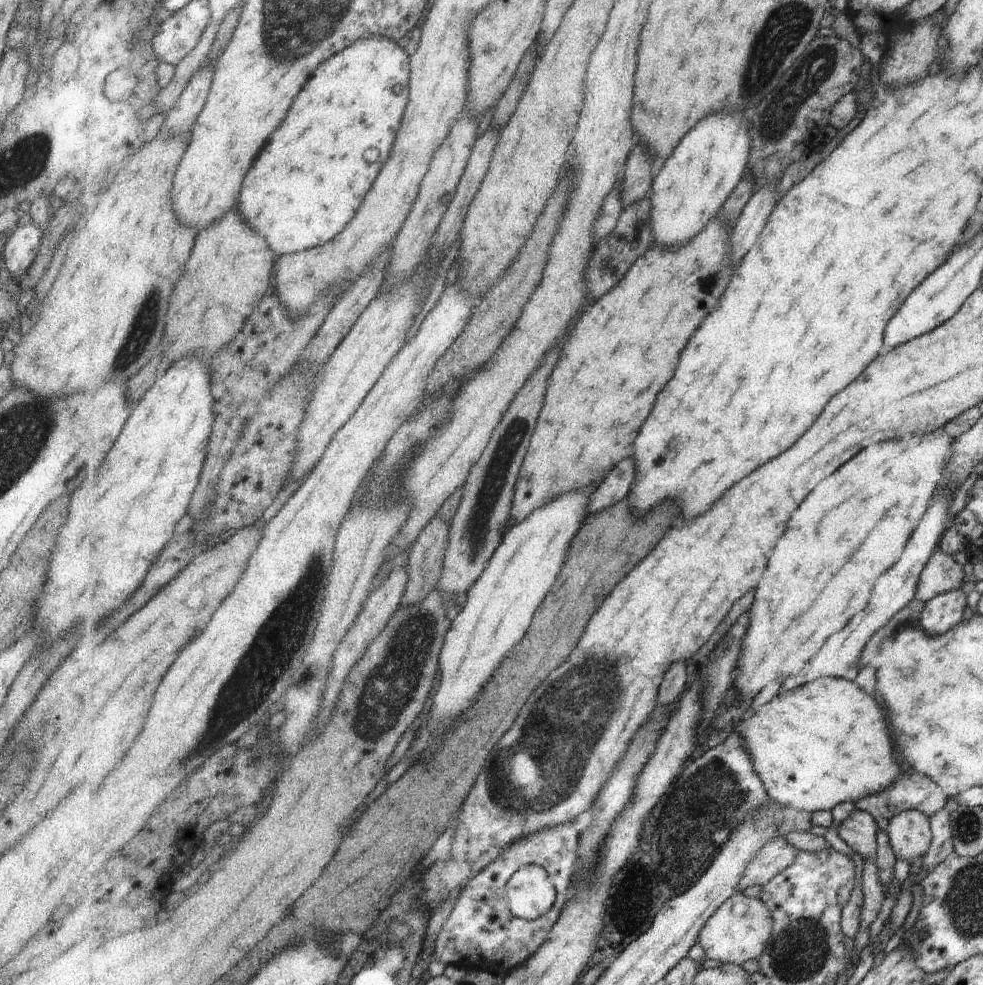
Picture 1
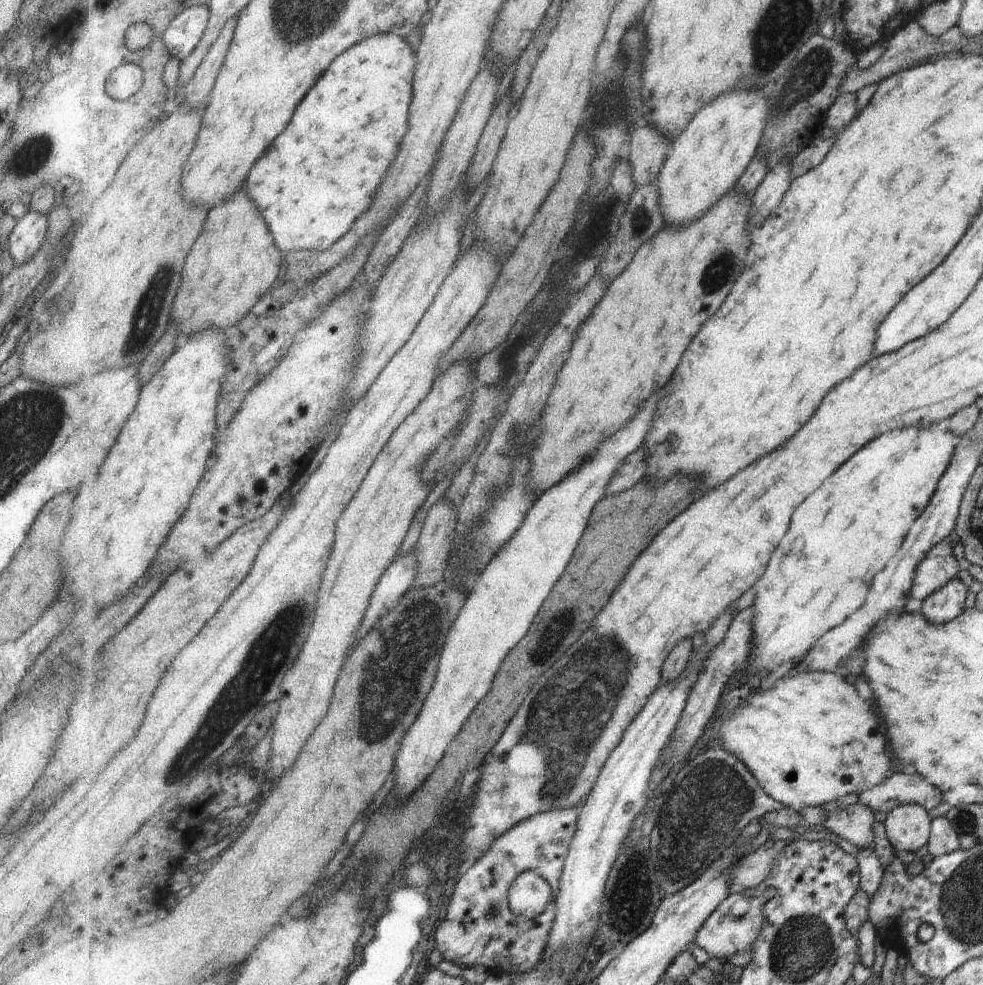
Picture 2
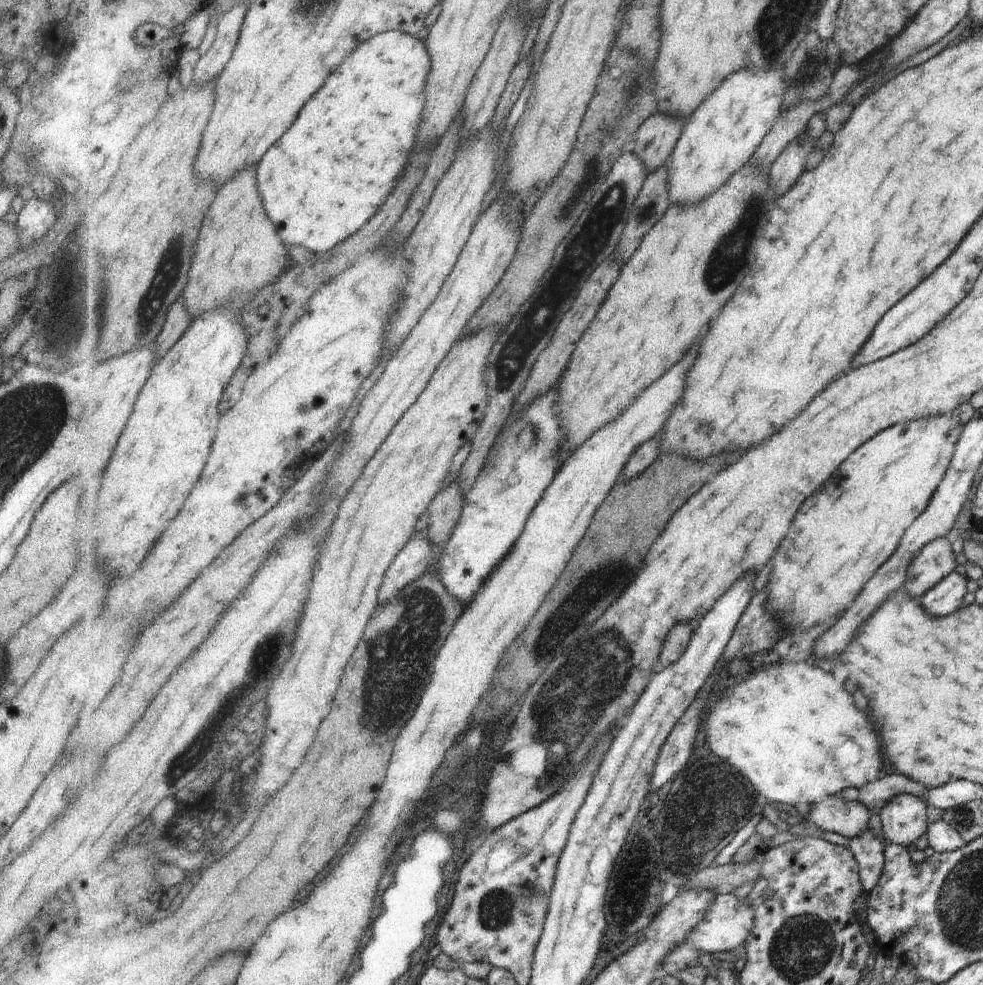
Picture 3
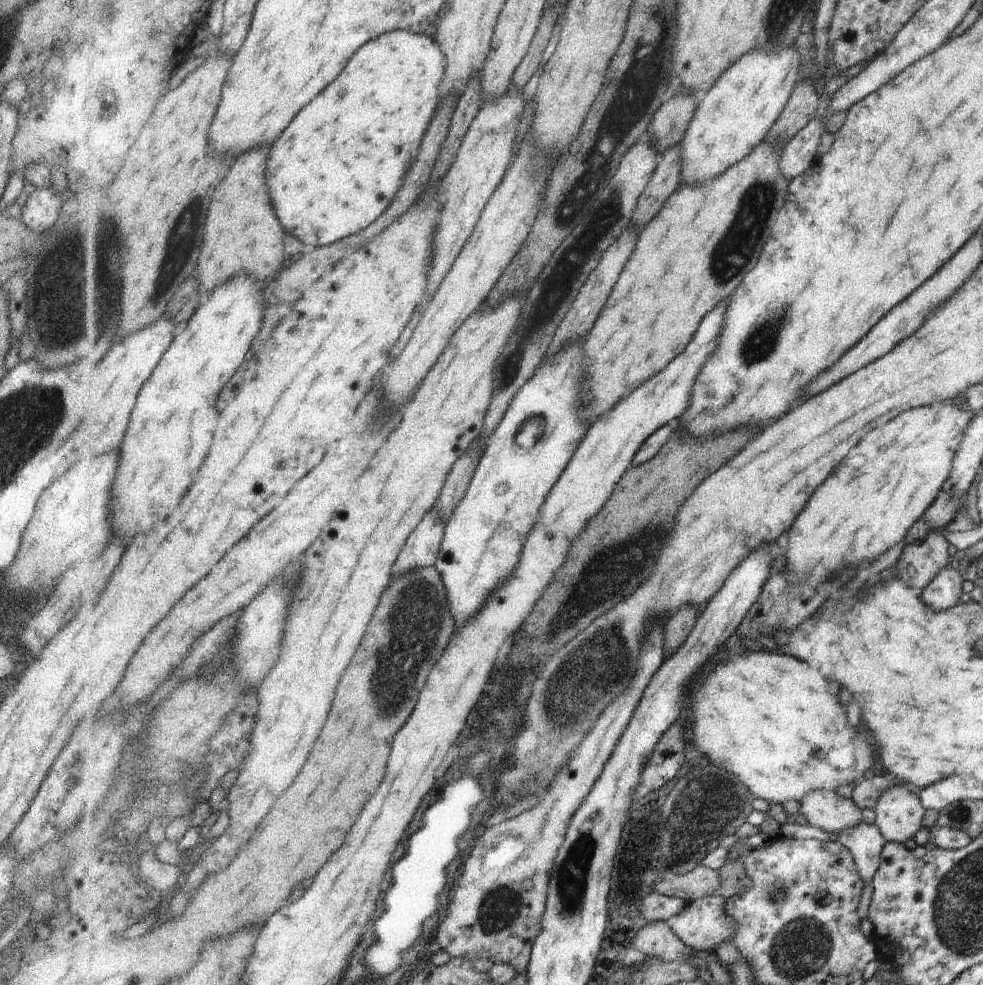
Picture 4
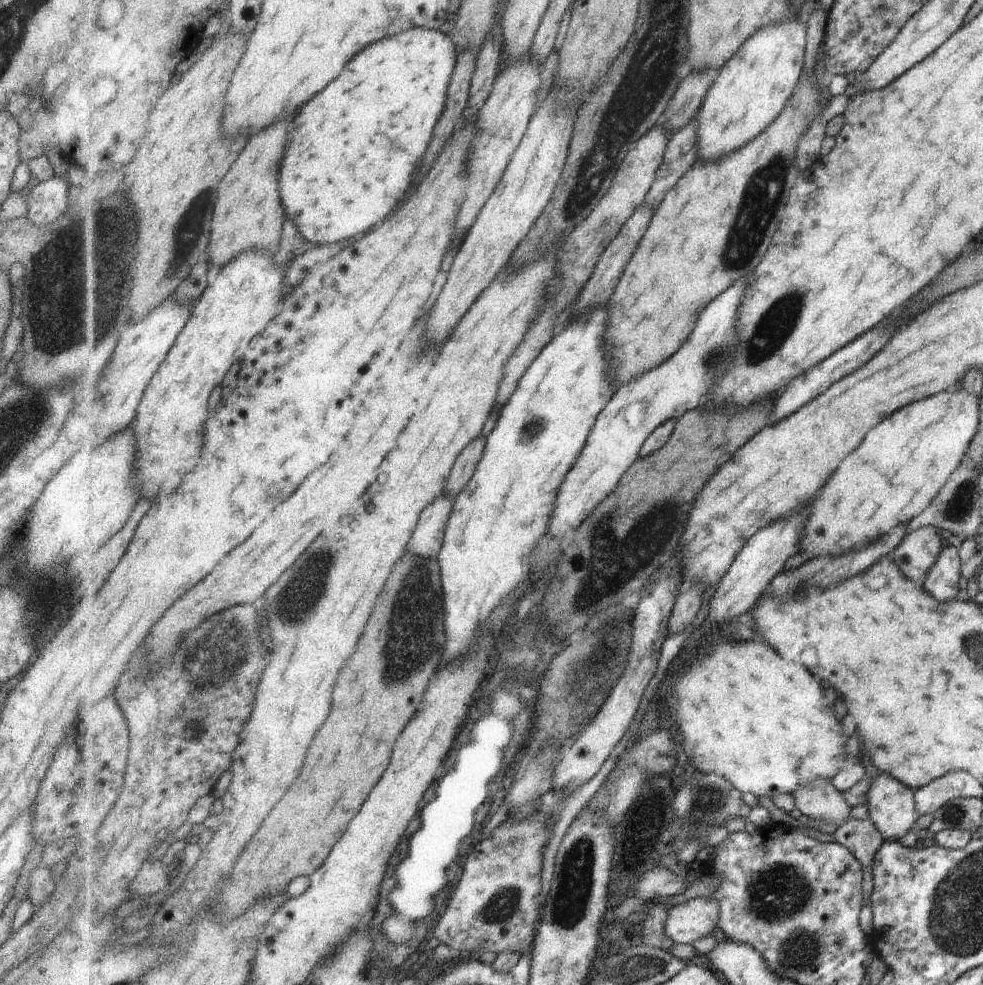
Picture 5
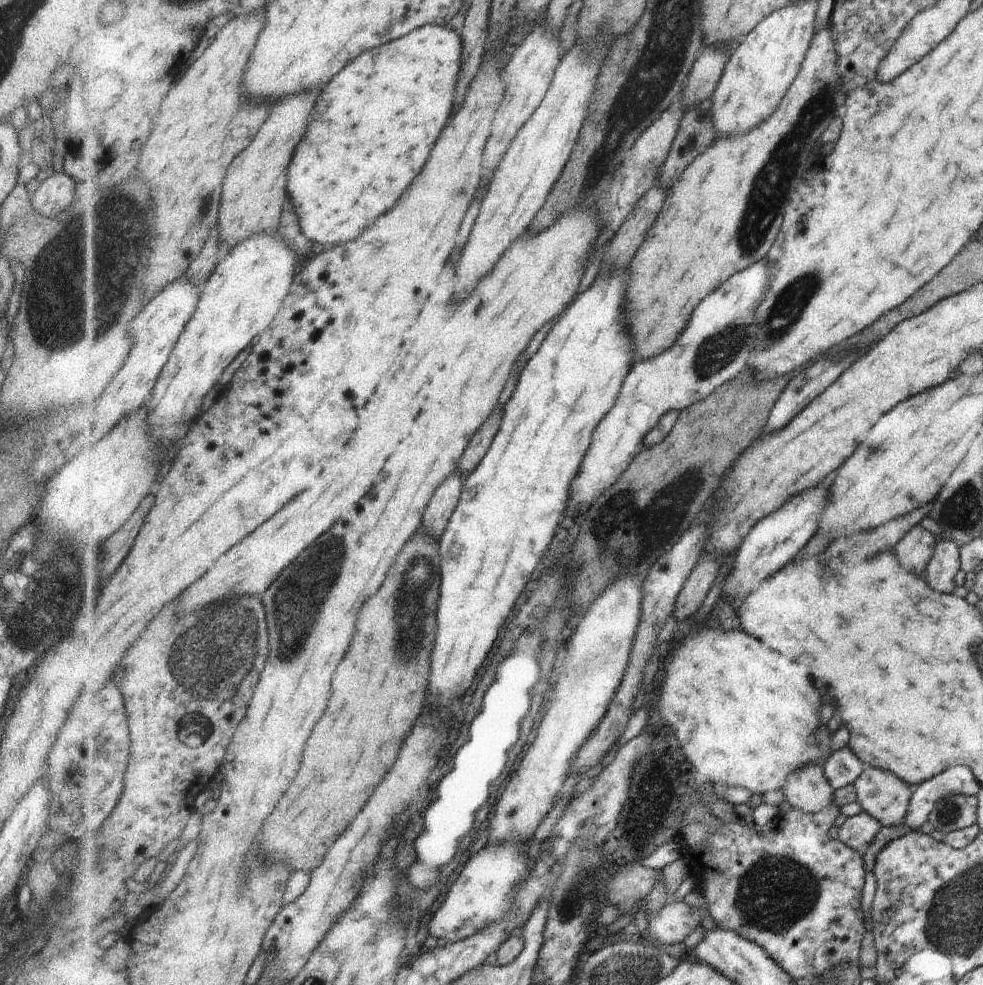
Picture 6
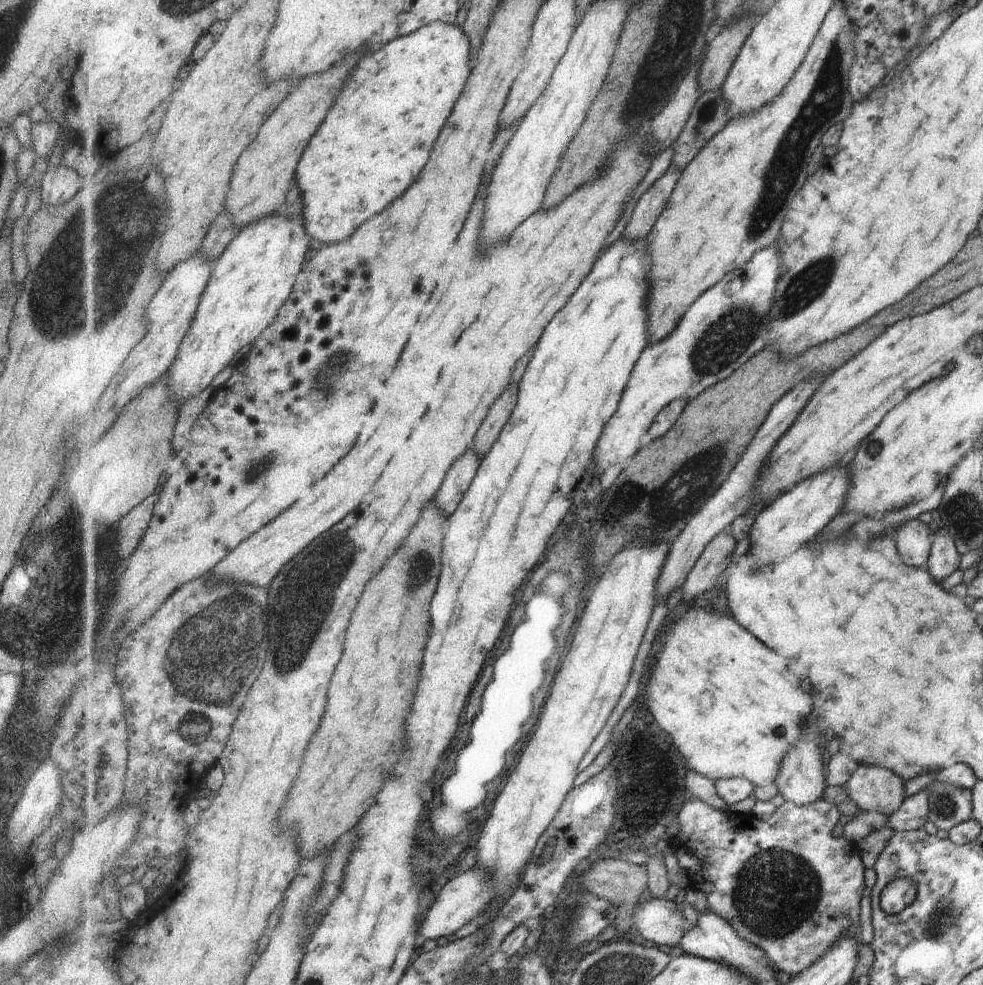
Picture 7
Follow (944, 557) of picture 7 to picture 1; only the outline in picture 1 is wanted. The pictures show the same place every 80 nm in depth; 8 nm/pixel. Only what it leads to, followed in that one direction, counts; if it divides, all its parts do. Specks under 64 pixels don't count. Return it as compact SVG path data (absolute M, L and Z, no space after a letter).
M960 589L947 591L924 602L917 624L928 635L943 634L961 623L965 606L965 596Z

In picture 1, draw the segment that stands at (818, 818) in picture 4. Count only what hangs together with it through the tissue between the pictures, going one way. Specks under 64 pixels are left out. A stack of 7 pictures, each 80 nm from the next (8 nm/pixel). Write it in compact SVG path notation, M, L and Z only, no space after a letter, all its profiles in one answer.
M856 810L838 828L837 833L865 862L875 860L877 831L875 818L868 812Z

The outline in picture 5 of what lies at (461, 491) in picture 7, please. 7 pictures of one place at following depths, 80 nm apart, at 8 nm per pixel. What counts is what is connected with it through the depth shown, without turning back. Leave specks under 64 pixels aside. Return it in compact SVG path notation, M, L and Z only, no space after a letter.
M446 492L438 498L436 502L427 506L418 522L414 536L411 537L410 544L407 545L405 553L412 553L422 559L437 559L444 541L444 534L447 523L452 515L455 499L451 499Z

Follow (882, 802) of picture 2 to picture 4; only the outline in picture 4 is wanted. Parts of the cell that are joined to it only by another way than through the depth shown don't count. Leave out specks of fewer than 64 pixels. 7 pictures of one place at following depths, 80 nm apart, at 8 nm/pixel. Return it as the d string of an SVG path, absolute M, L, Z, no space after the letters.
M889 774L871 776L864 781L861 781L855 789L851 800L859 808L872 808L874 810L877 799L893 785L901 785L906 787L908 791L918 791L914 784L900 781L897 777L890 776Z

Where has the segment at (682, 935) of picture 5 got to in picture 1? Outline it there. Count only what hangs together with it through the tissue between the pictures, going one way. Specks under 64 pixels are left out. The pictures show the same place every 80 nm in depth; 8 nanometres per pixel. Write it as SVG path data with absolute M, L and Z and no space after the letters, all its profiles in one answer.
M737 892L707 921L699 942L705 956L717 960L723 967L745 964L747 960L759 961L770 941L773 925L774 918L766 903Z

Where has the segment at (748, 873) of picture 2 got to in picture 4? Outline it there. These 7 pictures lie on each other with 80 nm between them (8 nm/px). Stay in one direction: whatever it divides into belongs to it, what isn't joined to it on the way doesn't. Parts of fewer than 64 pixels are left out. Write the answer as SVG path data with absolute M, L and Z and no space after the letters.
M699 866L686 875L663 874L663 882L655 884L655 892L665 896L695 901L709 895L715 895L721 886L721 877L717 869Z

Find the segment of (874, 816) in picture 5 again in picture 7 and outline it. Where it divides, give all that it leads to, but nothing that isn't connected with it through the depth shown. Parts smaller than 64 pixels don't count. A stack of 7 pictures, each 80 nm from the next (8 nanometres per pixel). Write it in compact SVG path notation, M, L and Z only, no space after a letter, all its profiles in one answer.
M860 765L845 786L850 799L862 811L874 811L888 818L905 801L905 782L885 767Z

